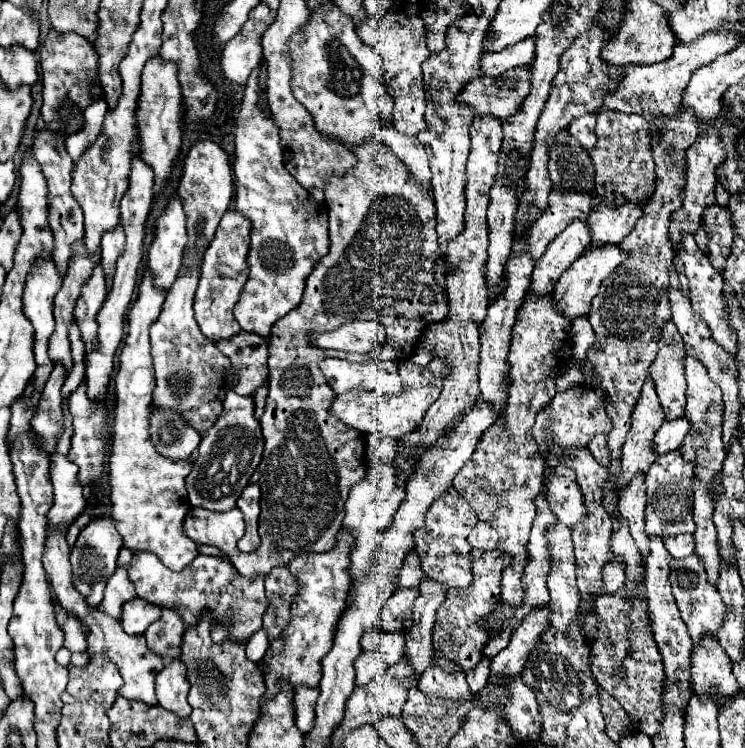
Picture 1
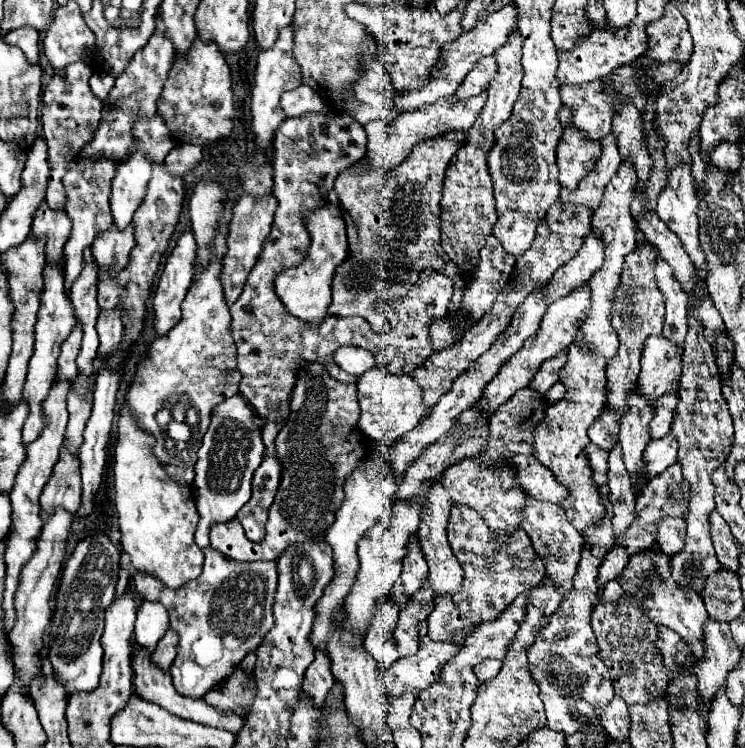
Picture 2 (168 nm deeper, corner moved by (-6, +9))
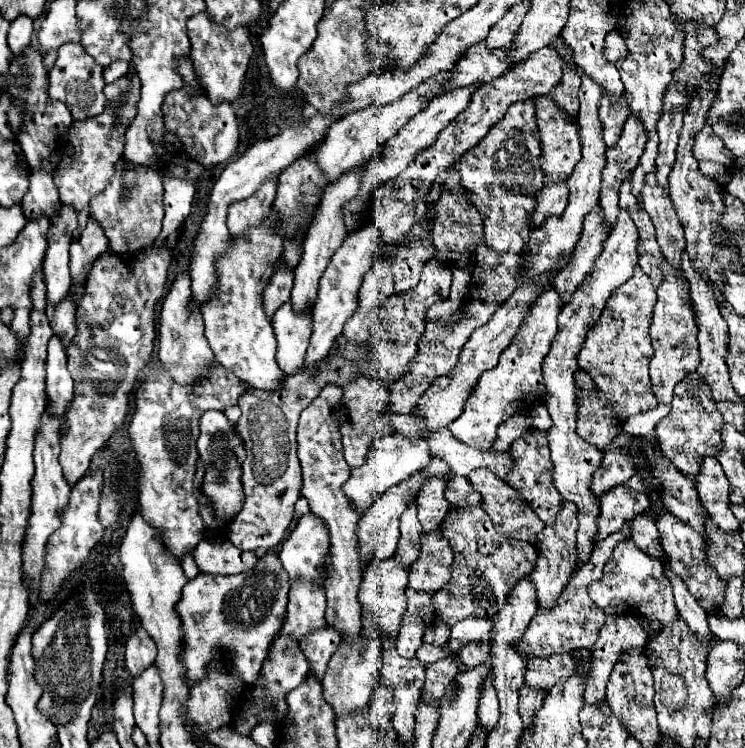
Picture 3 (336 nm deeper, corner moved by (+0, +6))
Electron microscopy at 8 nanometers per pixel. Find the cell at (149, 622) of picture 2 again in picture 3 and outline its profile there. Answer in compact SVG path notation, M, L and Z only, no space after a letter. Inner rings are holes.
M138 629L126 643L126 667L132 677L138 677L142 671L154 665L156 647L146 631Z

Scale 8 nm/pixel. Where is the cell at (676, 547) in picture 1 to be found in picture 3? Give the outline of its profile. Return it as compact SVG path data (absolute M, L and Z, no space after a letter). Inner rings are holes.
M636 515L630 523L630 539L648 555L660 557L662 547L658 539L658 529L654 527L652 515Z

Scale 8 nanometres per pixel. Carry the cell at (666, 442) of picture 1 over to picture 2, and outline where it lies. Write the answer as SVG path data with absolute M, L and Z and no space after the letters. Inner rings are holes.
M672 432L658 440L650 440L644 450L644 460L648 460L648 478L660 474L664 468L674 464L678 458L678 440Z

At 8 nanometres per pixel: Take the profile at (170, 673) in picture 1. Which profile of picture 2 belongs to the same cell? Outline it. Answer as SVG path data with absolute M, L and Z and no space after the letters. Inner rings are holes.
M204 548L204 568L202 574L180 588L164 586L156 576L148 576L144 572L134 574L134 586L144 600L162 602L170 616L170 626L178 632L178 654L170 666L170 676L174 688L192 700L202 698L216 682L232 672L232 668L242 662L248 650L256 650L264 638L264 634L272 628L272 604L276 592L276 562L238 562L226 558L222 552L214 548Z

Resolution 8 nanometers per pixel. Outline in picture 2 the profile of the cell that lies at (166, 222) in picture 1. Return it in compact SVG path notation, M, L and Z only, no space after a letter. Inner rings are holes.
M186 230L176 240L174 250L168 254L164 270L156 286L154 326L156 326L158 336L164 336L164 332L174 328L180 320L180 304L190 288L194 256L196 256L196 242L194 242L192 232Z

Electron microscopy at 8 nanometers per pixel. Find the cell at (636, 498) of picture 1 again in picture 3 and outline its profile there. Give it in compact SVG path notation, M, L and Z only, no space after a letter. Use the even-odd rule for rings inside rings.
M636 265L634 275L624 285L612 291L612 297L608 299L602 317L592 327L588 339L582 343L578 353L580 369L584 369L598 383L598 389L606 395L608 401L612 401L614 413L618 417L632 417L658 405L648 375L648 363L654 355L652 339L648 333L654 303L656 289L650 277Z

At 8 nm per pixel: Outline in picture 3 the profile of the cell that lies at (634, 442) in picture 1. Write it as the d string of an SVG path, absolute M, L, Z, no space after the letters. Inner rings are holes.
M666 259L660 263L660 271L664 275L664 283L660 283L660 287L656 289L658 301L654 307L654 315L652 315L652 327L650 327L650 337L652 337L652 345L654 345L654 357L650 361L650 377L654 377L652 381L652 389L659 403L670 404L673 399L674 387L684 381L684 377L690 371L698 369L700 363L700 355L698 355L698 327L694 321L694 311L688 299L688 287L686 281L680 277L678 269L672 267Z

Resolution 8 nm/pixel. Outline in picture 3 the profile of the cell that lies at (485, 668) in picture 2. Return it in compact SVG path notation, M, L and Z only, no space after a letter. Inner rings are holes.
M484 642L478 645L468 643L461 648L459 657L464 661L467 670L473 669L490 658L490 644Z

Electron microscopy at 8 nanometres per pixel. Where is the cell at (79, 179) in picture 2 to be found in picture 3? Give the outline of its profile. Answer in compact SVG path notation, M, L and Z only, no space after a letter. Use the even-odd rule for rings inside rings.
M136 71L130 75L130 85L120 103L106 103L104 111L92 119L76 121L70 127L66 141L64 157L58 169L54 171L54 183L60 191L60 201L70 205L78 213L78 229L84 229L90 215L90 197L104 191L108 179L114 175L114 163L122 157L124 151L124 131L136 115L136 105L140 101L140 79Z

